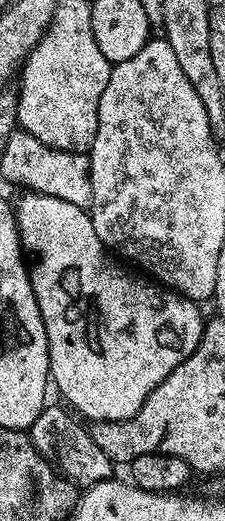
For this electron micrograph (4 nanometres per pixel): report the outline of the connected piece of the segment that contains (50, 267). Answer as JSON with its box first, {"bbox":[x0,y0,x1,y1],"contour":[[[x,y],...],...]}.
{"bbox":[16,193,206,423],"contour":[[[34,193],[16,200],[21,249],[27,256],[29,280],[43,317],[49,346],[52,386],[82,420],[110,423],[135,417],[149,394],[199,345],[206,320],[196,302],[156,282],[136,279],[109,258],[110,252],[95,233],[92,214],[57,197]]]}

